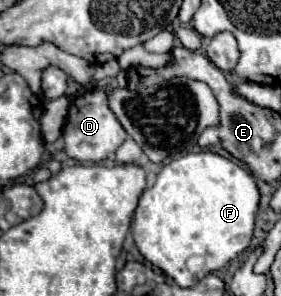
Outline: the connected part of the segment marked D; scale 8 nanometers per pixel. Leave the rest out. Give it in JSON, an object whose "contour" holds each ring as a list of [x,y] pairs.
{"contour":[[[100,88],[86,92],[84,96],[78,96],[76,100],[72,100],[70,108],[68,108],[68,120],[64,126],[64,150],[70,158],[78,160],[78,162],[102,162],[106,160],[106,156],[114,150],[118,150],[118,146],[126,140],[126,130],[122,128],[122,124],[116,120],[116,116],[110,112],[108,104],[106,104],[106,92]]]}

